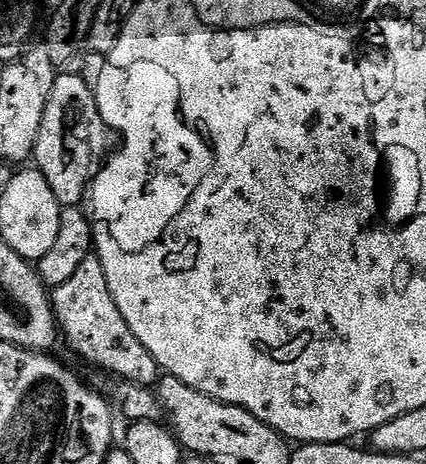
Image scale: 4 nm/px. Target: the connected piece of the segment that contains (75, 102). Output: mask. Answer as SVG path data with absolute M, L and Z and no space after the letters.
M70 71L59 72L52 83L52 95L48 95L48 107L44 107L44 119L40 123L33 160L36 162L38 172L44 175L48 187L52 187L59 205L78 207L83 204L82 197L84 201L88 190L94 184L95 177L108 160L108 152L106 153L108 133L98 116L94 90L88 87L88 83L77 72L66 72Z

